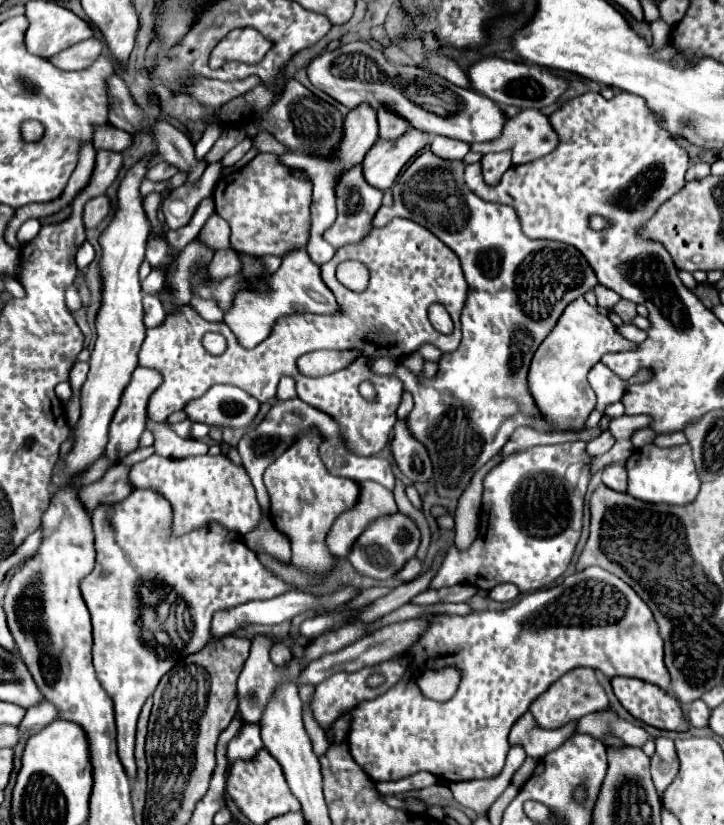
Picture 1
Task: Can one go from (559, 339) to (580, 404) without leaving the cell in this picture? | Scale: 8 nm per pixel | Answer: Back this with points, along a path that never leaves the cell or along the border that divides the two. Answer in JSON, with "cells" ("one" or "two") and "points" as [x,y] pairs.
{"cells":"one","points":[[568,371]]}

